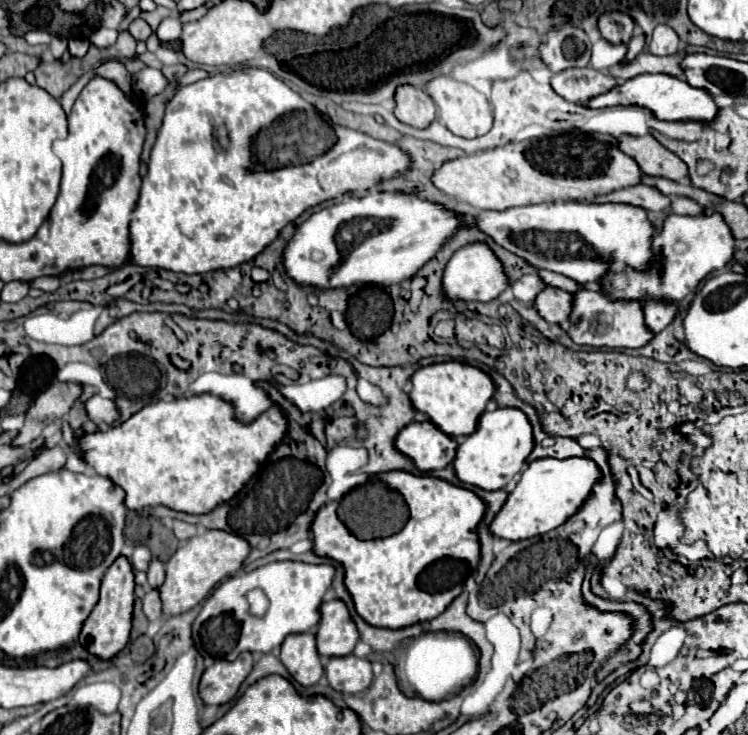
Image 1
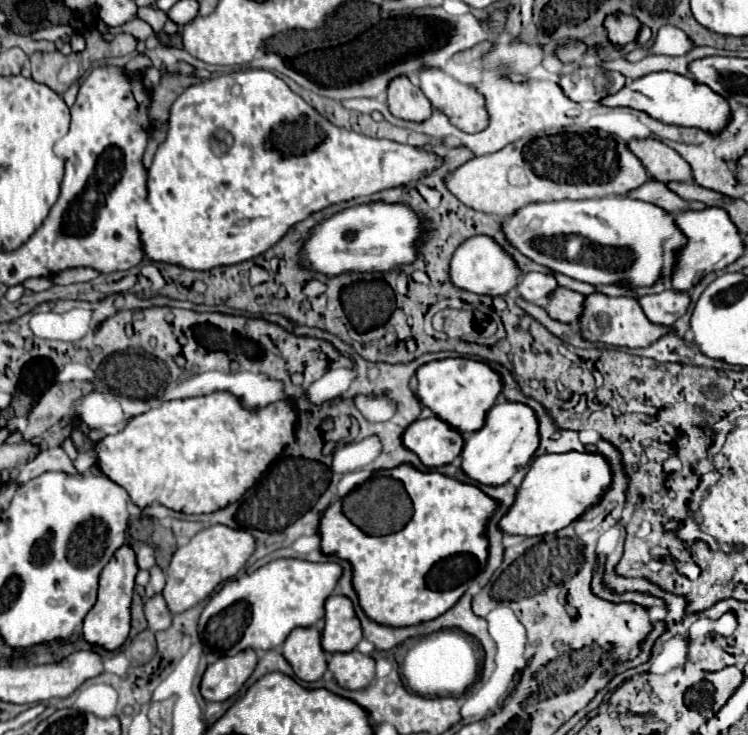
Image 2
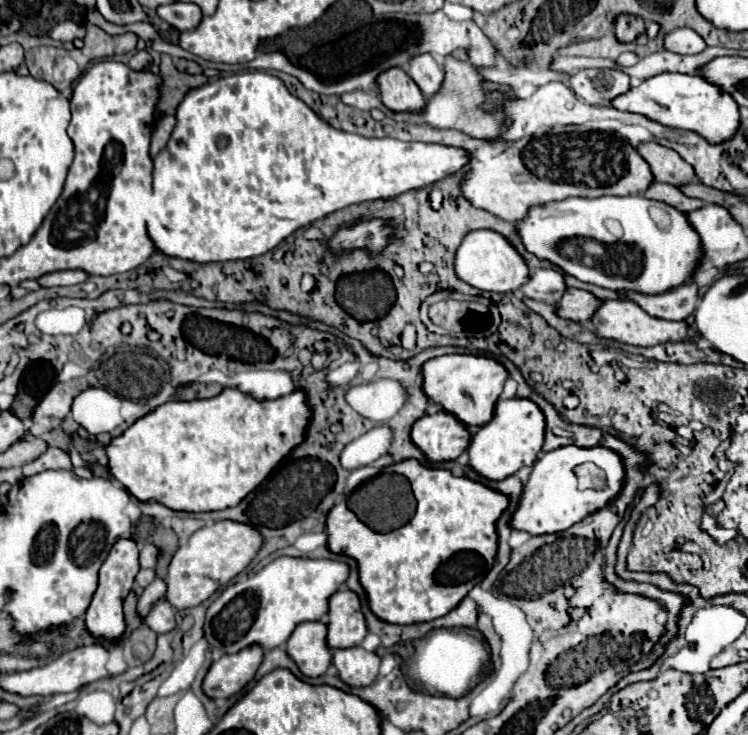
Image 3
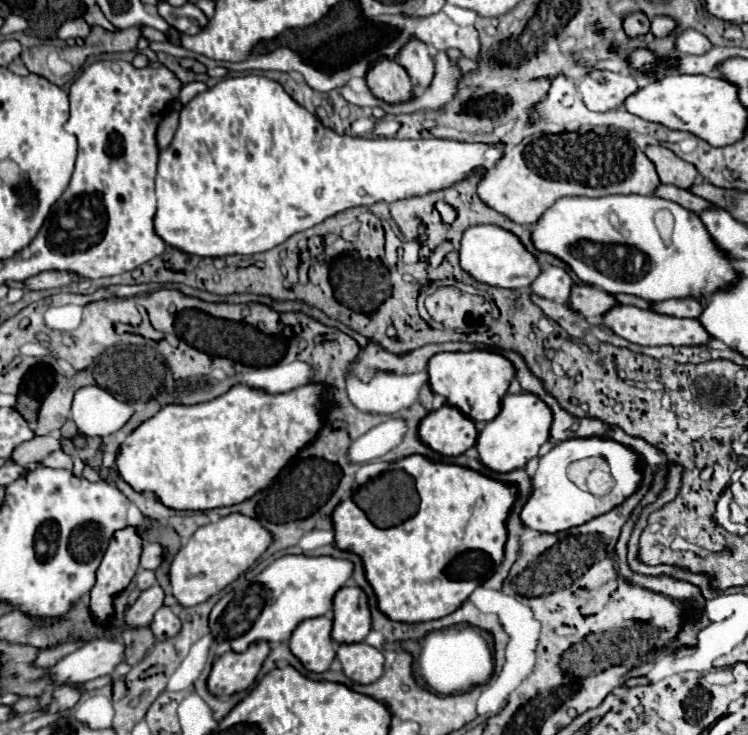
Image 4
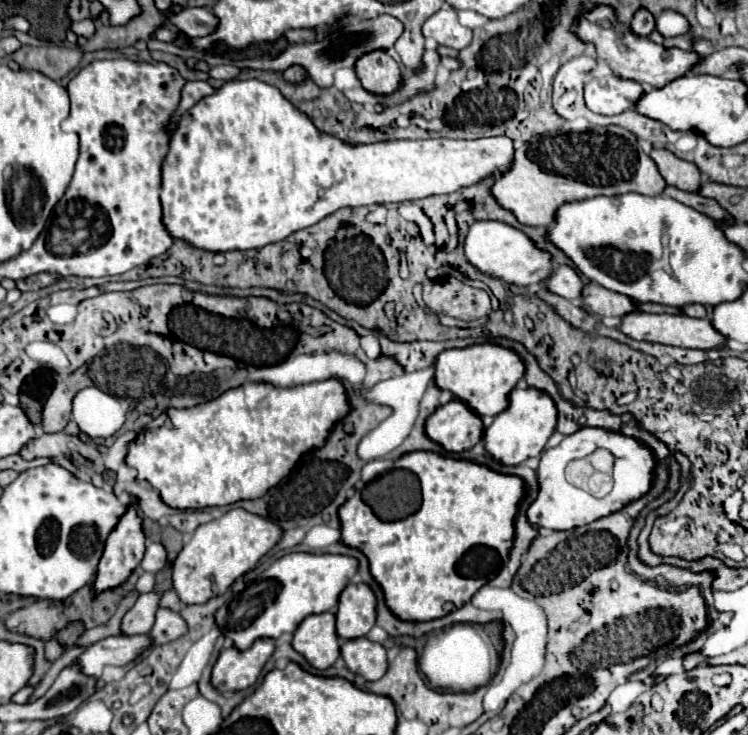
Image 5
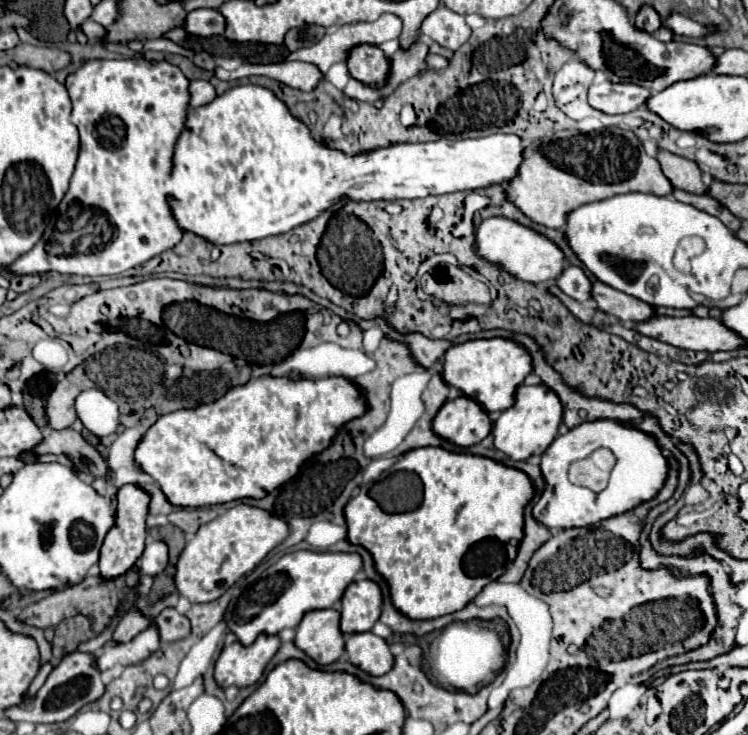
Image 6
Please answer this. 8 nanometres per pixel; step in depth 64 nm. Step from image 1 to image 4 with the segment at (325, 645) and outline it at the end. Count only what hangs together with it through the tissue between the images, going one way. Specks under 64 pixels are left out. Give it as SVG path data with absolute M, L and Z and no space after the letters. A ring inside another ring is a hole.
M344 586L334 596L332 638L342 644L362 642L372 630L368 596L358 586Z

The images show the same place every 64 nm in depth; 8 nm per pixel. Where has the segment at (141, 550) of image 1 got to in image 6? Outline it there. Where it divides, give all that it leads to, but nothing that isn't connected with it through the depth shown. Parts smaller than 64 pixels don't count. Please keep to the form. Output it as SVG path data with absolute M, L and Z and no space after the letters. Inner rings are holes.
M164 542L148 544L144 554L138 560L138 568L142 570L142 574L148 574L148 576L156 576L164 572L166 566L168 566L168 546Z

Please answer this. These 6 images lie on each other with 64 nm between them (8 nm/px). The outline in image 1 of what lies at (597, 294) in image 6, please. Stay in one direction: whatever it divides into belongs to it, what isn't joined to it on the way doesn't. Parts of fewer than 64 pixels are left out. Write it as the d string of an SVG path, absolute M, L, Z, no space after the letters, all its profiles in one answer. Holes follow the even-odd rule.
M546 288L536 298L534 306L538 308L538 312L540 312L540 316L544 320L560 324L560 322L570 318L570 312L572 312L572 294L566 292L566 290L560 290L560 288Z

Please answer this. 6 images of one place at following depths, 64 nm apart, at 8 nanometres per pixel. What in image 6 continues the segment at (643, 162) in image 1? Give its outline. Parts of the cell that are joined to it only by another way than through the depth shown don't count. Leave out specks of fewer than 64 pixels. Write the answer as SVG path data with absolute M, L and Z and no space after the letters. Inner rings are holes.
M660 150L658 162L662 166L662 172L668 176L674 188L692 192L692 194L706 194L708 186L702 182L702 172L694 160L676 156L672 152Z

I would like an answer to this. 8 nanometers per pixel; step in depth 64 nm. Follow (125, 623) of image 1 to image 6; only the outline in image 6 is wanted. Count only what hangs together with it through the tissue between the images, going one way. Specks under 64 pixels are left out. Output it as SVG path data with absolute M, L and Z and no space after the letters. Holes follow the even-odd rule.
M124 484L124 486L118 488L116 500L118 500L118 506L116 506L116 516L114 516L114 526L106 534L102 550L100 550L100 574L106 580L122 576L142 556L144 538L146 538L146 514L148 514L150 494L136 484Z

